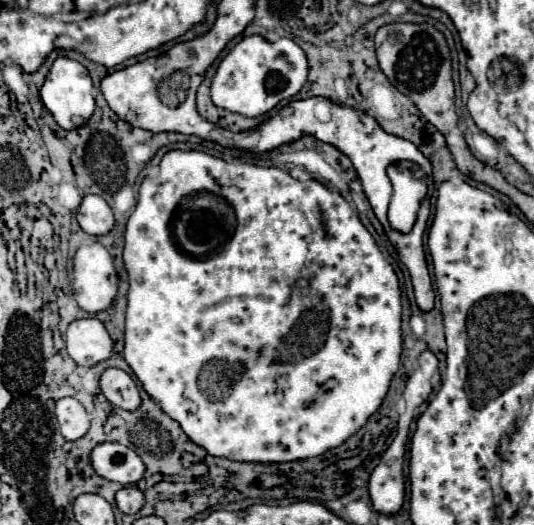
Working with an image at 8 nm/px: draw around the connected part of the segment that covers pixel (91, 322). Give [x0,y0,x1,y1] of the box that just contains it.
[66,319,112,367]

